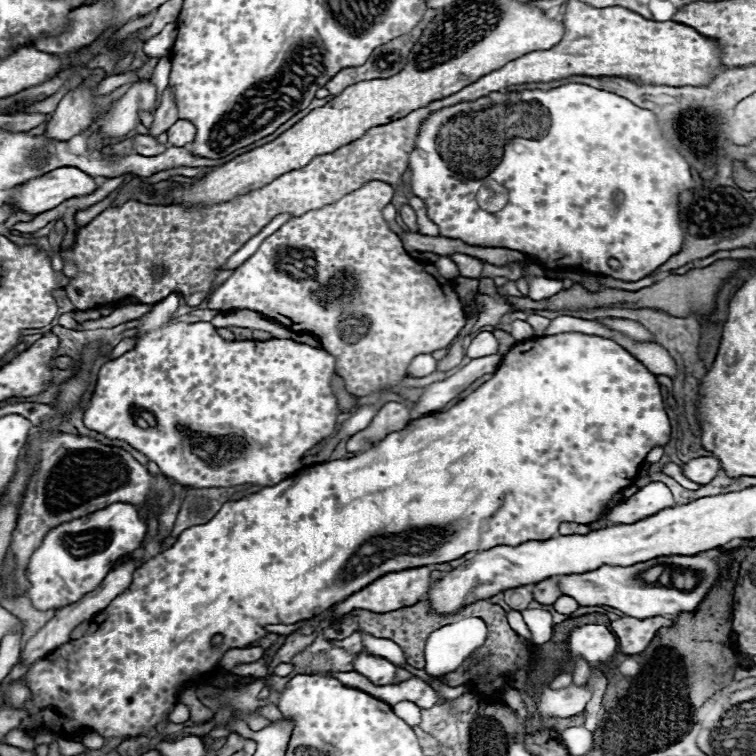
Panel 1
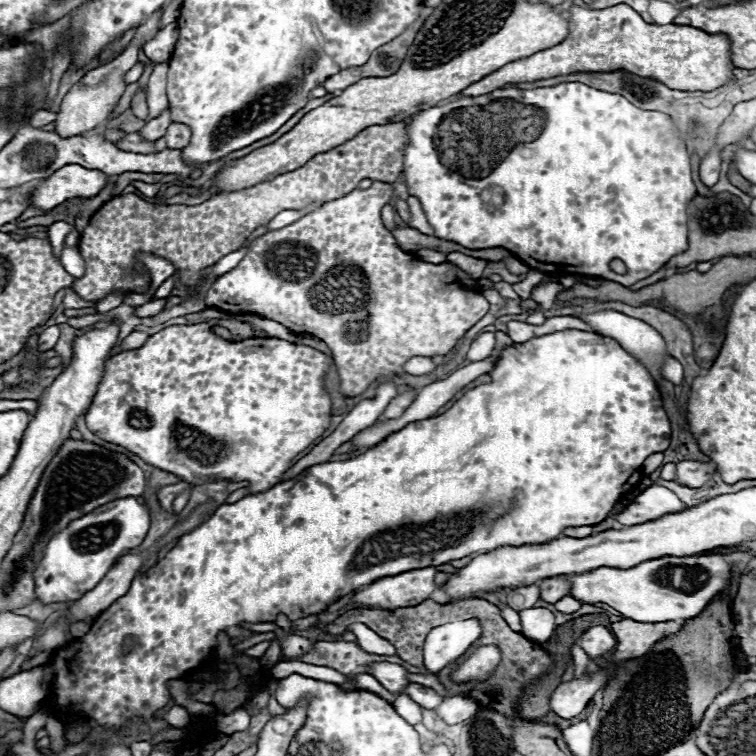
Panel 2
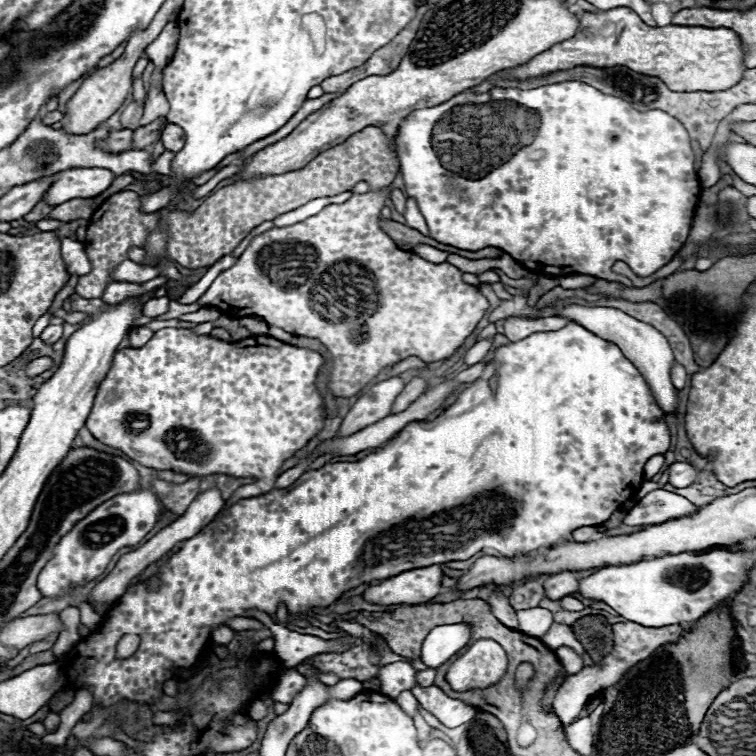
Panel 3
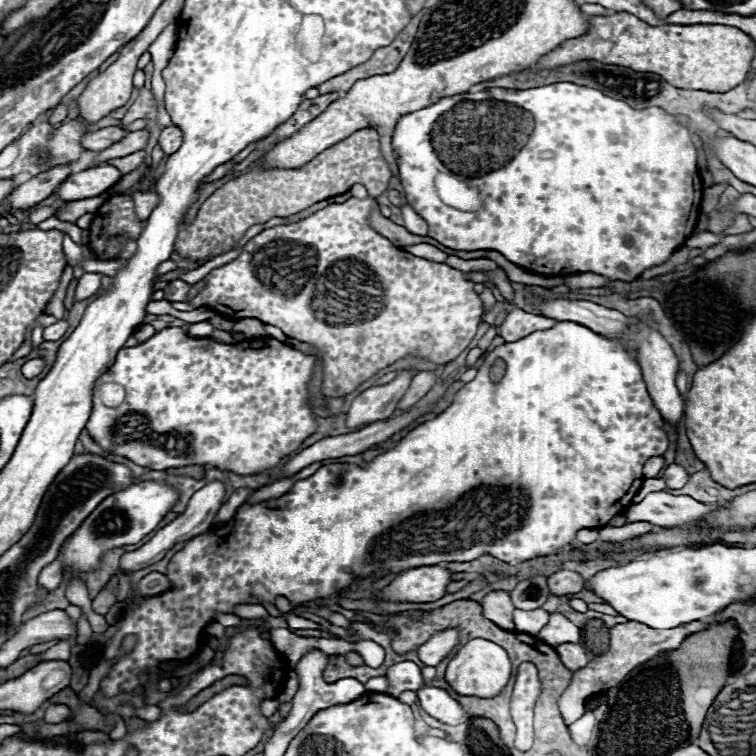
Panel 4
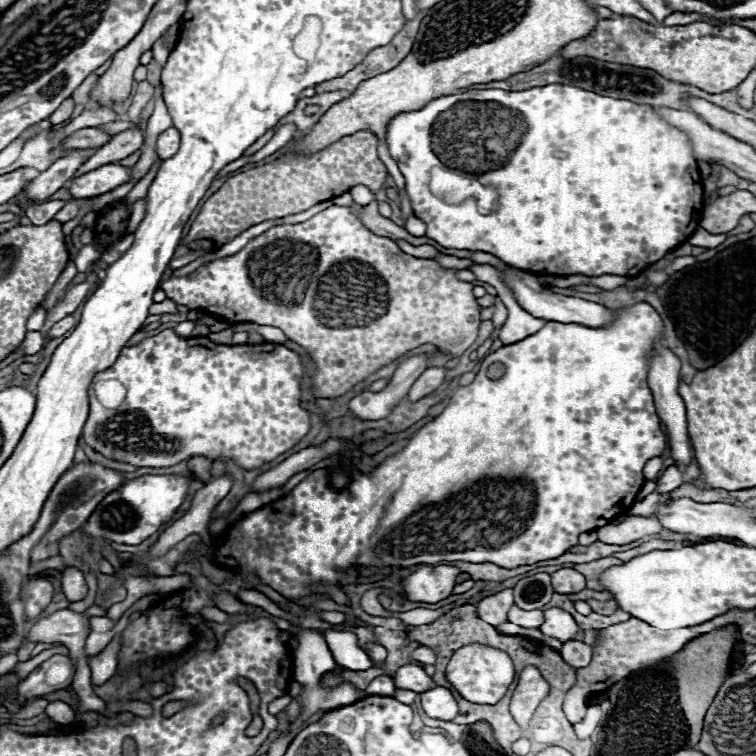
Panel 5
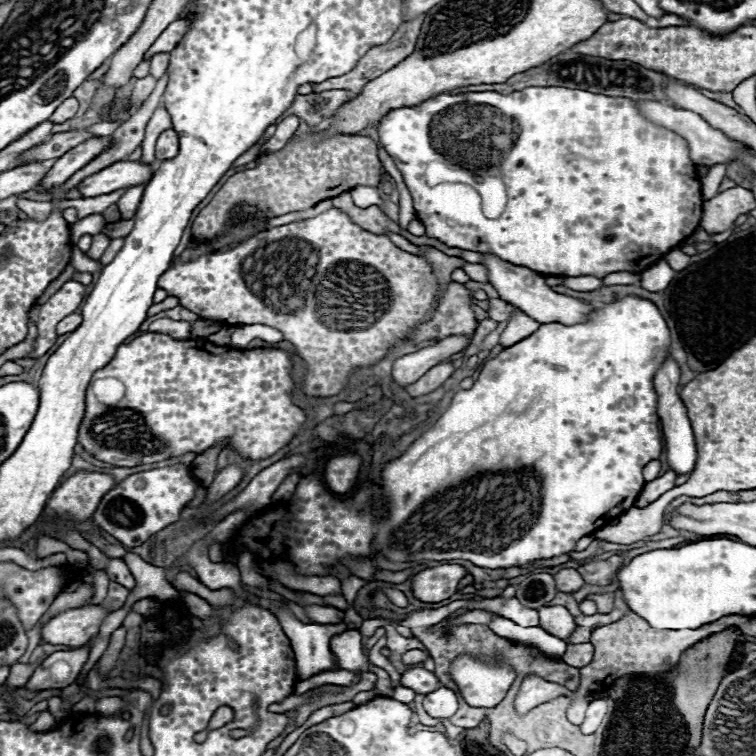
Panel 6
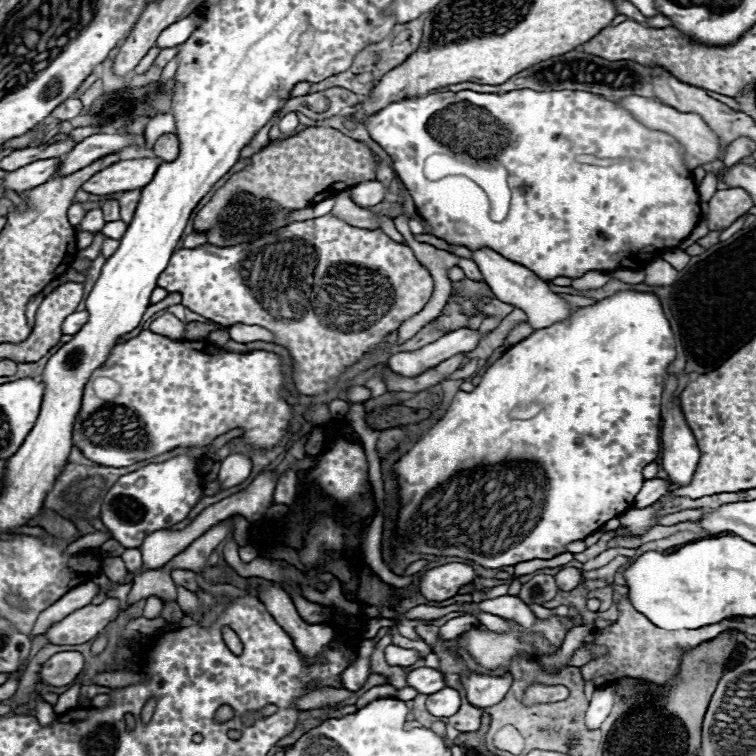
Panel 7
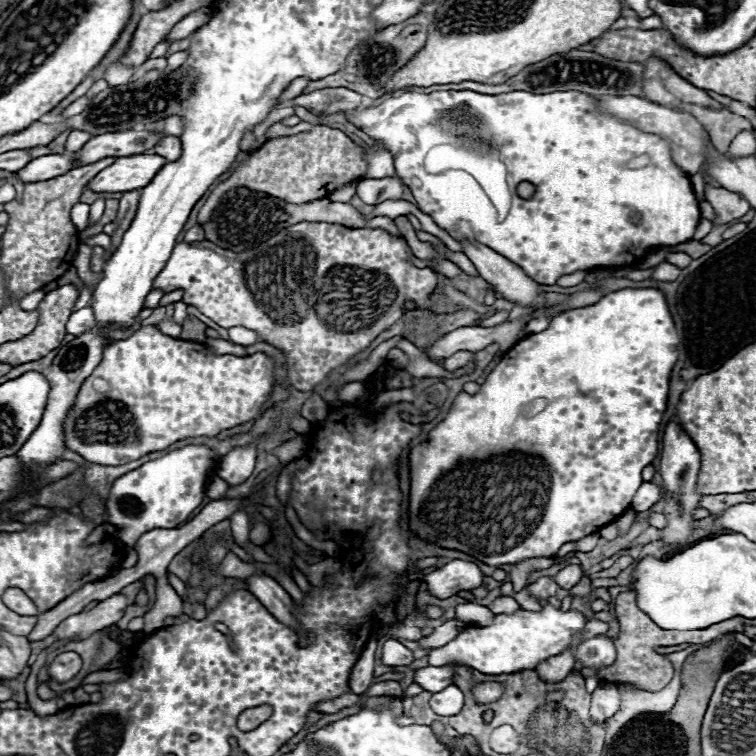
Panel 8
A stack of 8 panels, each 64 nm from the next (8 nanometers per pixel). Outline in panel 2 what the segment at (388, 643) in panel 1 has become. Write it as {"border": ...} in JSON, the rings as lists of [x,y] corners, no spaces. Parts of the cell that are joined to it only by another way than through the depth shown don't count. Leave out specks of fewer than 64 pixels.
{"border":[[[354,622],[348,630],[356,634],[358,644],[360,644],[362,648],[366,648],[366,652],[372,652],[372,654],[386,652],[388,656],[396,654],[396,648],[392,648],[392,644],[388,644],[388,640],[380,638],[380,636],[378,636],[376,632],[372,632],[368,626],[364,626],[364,624],[360,624],[360,622]]]}

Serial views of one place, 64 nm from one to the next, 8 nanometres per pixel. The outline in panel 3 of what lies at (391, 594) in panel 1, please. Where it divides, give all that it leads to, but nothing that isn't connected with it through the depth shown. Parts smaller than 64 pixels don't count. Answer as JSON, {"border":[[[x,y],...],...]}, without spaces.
{"border":[[[426,566],[406,570],[384,580],[378,586],[370,586],[364,592],[368,602],[381,605],[418,605],[430,602],[434,596],[440,594],[442,588],[442,568],[440,566]]]}

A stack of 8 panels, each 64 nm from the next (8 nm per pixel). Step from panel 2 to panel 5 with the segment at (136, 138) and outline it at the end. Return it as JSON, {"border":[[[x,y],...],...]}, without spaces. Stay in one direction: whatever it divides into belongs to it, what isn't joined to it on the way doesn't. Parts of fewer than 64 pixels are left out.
{"border":[[[84,128],[84,130],[78,130],[78,132],[74,132],[74,134],[70,134],[70,136],[66,136],[64,140],[62,140],[62,146],[68,150],[72,150],[72,148],[100,148],[100,146],[104,146],[108,140],[110,140],[112,136],[110,134],[104,134],[104,132],[100,132],[100,130],[96,130],[96,128]]]}

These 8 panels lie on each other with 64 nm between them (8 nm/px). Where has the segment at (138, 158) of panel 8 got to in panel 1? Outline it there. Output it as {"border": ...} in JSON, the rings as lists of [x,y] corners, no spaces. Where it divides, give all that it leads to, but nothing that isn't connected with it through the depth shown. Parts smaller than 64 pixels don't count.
{"border":[[[62,166],[62,168],[56,168],[40,178],[32,178],[28,180],[26,184],[20,186],[20,192],[16,192],[8,202],[14,204],[18,210],[22,212],[30,212],[30,214],[42,214],[46,210],[52,210],[56,208],[58,204],[62,204],[64,200],[68,198],[74,198],[74,196],[88,196],[92,194],[94,190],[98,188],[98,182],[96,178],[92,178],[90,174],[82,172],[80,168],[72,168],[72,166]]]}

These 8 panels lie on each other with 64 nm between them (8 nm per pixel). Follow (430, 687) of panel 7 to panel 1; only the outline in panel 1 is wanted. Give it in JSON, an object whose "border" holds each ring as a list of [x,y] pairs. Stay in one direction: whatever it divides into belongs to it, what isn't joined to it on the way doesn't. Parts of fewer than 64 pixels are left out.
{"border":[[[362,650],[358,654],[358,658],[354,660],[354,668],[356,672],[368,676],[374,684],[386,686],[386,684],[396,684],[396,670],[398,666],[394,666],[392,662],[380,658],[380,656],[372,656],[366,650]]]}

